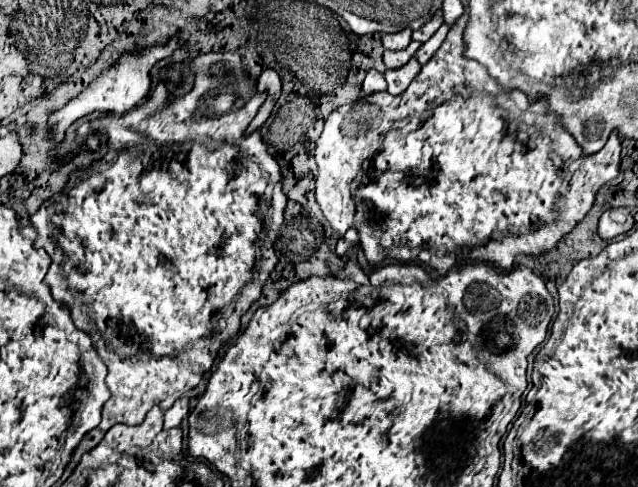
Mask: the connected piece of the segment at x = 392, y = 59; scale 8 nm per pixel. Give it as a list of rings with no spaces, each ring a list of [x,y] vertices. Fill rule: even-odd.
[[[411,41],[411,45],[407,47],[407,49],[401,49],[401,51],[385,51],[383,53],[383,63],[385,63],[385,67],[387,69],[399,69],[399,67],[403,67],[413,55],[415,55],[415,51],[421,47],[421,43],[417,43],[417,41]]]

